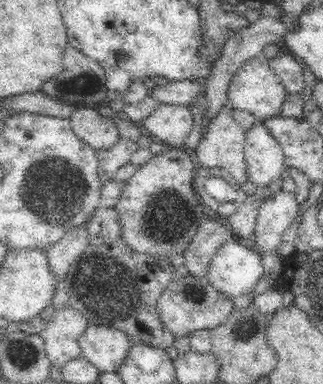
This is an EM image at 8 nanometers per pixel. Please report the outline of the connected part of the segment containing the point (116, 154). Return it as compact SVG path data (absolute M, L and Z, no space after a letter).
M120 138L107 149L96 149L98 157L98 177L102 185L114 181L118 169L130 163L131 156L137 151L138 142Z

